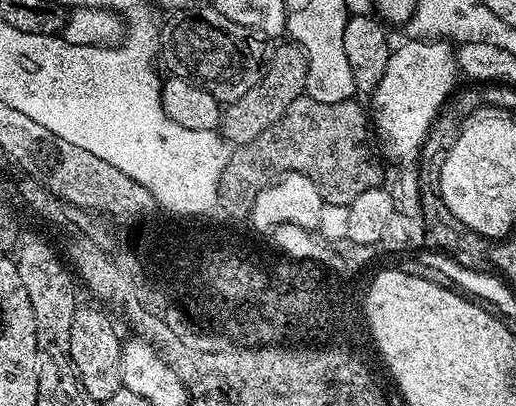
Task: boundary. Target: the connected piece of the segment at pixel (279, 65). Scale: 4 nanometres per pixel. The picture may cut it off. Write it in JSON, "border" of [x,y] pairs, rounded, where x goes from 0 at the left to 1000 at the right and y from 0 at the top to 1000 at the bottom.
{"border":[[[552,103],[523,138],[523,160],[514,160],[504,195],[473,241],[436,268],[426,308],[426,325],[448,357],[473,357],[517,333],[547,293],[547,283],[574,251],[574,241],[593,222],[593,135],[568,103]]]}

